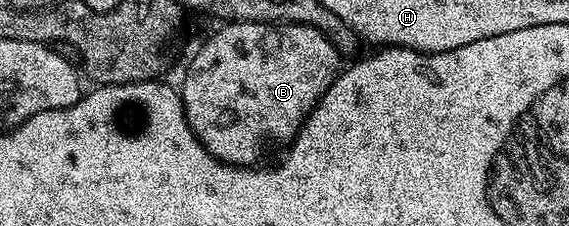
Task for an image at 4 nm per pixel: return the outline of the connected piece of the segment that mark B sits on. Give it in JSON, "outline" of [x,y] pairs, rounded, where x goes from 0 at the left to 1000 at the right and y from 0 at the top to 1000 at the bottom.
{"outline":[[[422,88],[417,97],[392,102],[392,124],[378,159],[369,159],[362,177],[362,199],[343,239],[334,265],[334,305],[327,319],[327,341],[316,367],[316,420],[323,504],[330,522],[330,558],[344,593],[344,611],[360,646],[371,690],[383,708],[392,708],[395,726],[413,735],[439,735],[448,721],[446,708],[460,673],[466,637],[475,637],[480,619],[497,619],[508,628],[517,615],[522,580],[529,566],[538,518],[562,451],[562,434],[583,381],[583,363],[594,341],[598,279],[594,248],[598,221],[587,195],[580,164],[571,159],[562,133],[541,115],[540,106],[452,106],[446,88]]]}

